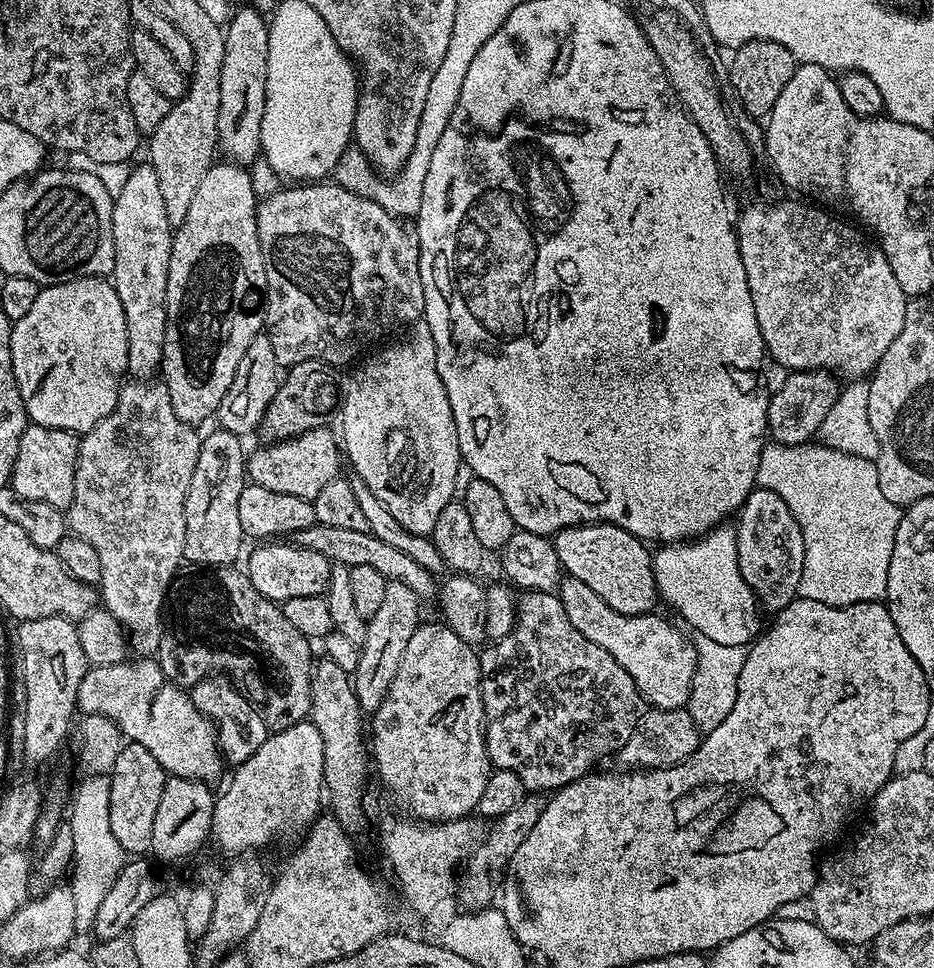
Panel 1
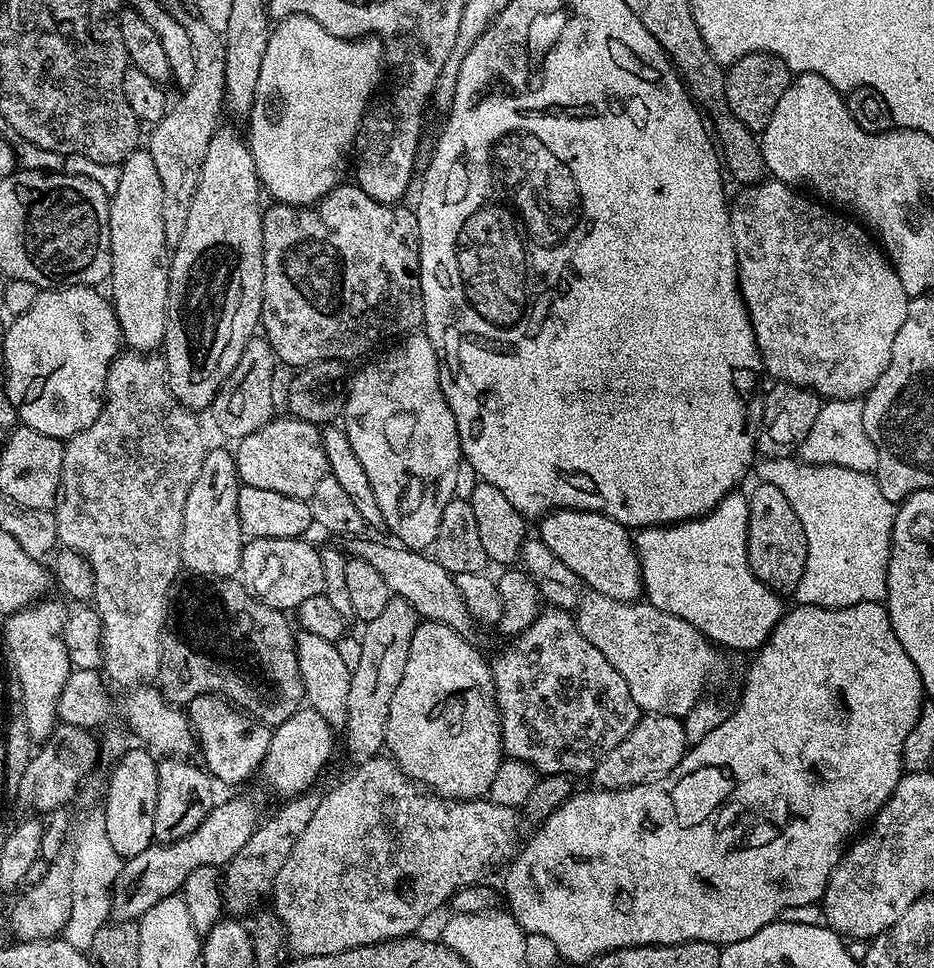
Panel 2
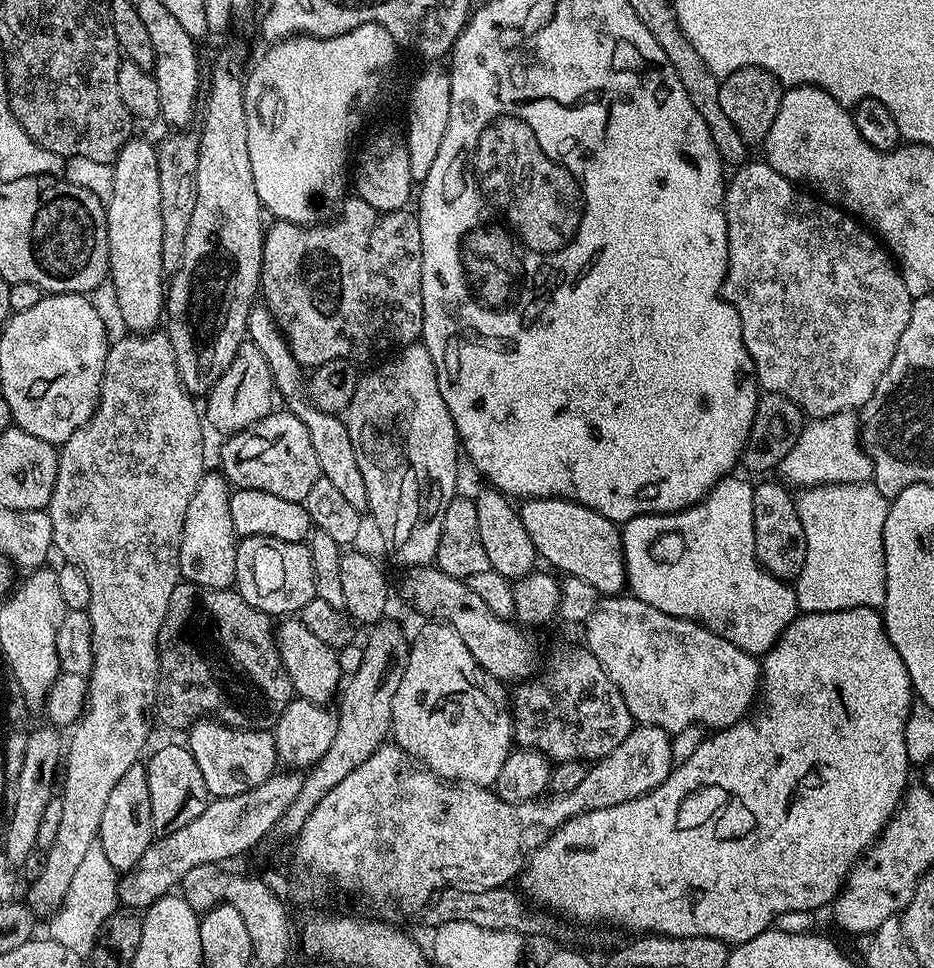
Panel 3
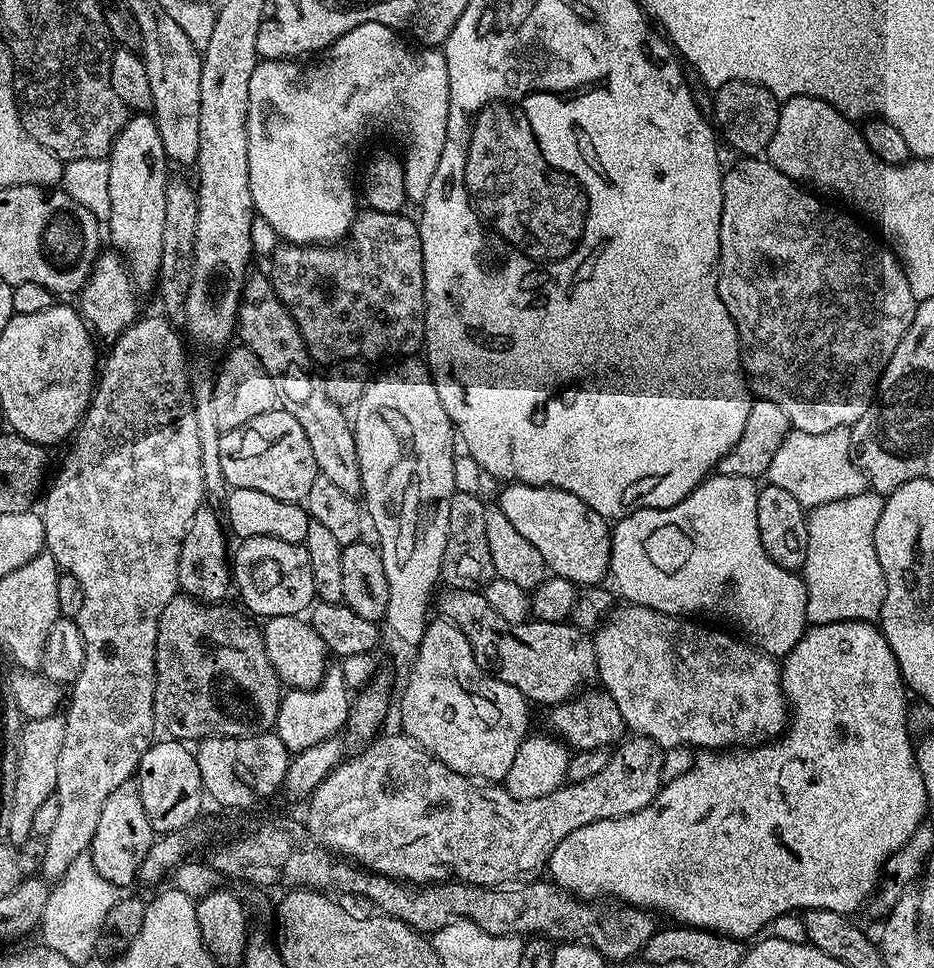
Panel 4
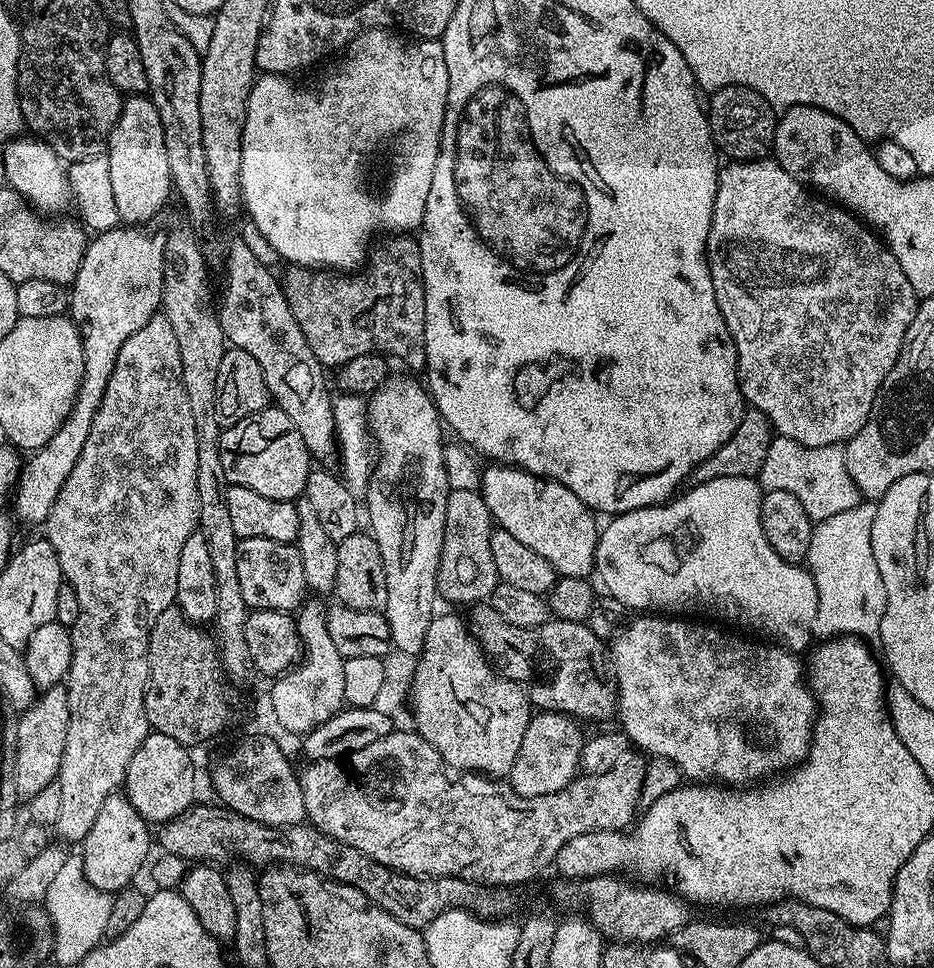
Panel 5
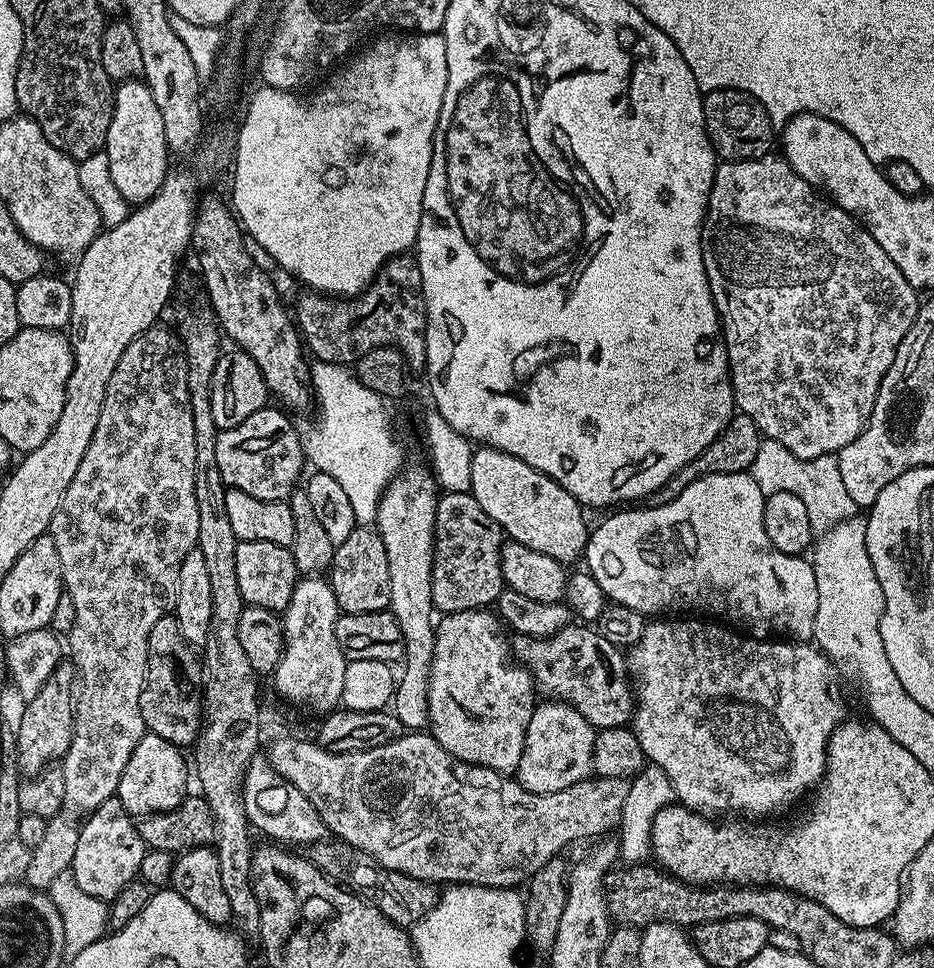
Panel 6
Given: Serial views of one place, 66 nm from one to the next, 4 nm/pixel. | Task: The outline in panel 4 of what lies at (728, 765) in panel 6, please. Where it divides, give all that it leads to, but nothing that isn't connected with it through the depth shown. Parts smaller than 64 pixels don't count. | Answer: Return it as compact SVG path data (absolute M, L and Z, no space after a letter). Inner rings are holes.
M625 603L623 607L613 607L607 620L594 633L596 674L599 683L604 683L601 684L603 691L612 695L614 702L618 706L618 710L622 714L625 725L635 735L644 736L648 740L653 740L655 744L660 745L661 749L664 750L681 746L691 746L696 750L724 750L729 746L740 746L745 742L751 741L748 739L752 735L764 735L760 737L776 738L783 733L790 719L790 709L784 699L784 691L780 685L780 664L773 657L767 656L765 652L761 652L758 648L753 648L747 642L741 642L735 635L729 634L719 627L705 626L703 623L693 622L688 618L667 616L658 610L650 610L646 606L638 606L637 604Z

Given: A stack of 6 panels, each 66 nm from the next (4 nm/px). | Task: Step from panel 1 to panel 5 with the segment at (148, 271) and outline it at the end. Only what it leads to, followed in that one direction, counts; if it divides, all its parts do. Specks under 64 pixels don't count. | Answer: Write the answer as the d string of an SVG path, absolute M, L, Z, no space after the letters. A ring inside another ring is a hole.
M147 95L129 96L120 105L120 117L114 126L114 130L108 136L108 147L106 149L108 165L110 166L110 186L114 189L114 206L118 206L118 218L124 226L148 226L152 219L168 204L168 199L173 199L174 189L172 186L172 175L170 174L170 162L166 158L166 138L162 138L162 118L158 118L158 110L154 102Z

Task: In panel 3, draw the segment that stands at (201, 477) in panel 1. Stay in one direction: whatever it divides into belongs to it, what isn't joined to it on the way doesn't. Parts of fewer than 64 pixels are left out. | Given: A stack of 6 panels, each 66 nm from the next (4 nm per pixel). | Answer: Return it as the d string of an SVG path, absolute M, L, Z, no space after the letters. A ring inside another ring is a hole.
M205 471L198 482L198 490L194 490L194 498L190 498L190 506L186 509L186 522L180 539L180 575L189 584L197 584L203 588L231 589L236 582L236 545L238 537L234 530L234 521L230 518L230 485L219 471Z

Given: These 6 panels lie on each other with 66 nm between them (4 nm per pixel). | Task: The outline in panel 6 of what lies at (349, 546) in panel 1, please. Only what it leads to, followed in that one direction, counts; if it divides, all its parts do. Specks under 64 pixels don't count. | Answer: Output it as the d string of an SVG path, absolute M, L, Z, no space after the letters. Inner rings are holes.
M573 622L548 638L513 635L510 652L527 668L537 689L548 695L545 697L574 706L592 728L623 728L631 721L636 697L625 653L606 642L595 627Z

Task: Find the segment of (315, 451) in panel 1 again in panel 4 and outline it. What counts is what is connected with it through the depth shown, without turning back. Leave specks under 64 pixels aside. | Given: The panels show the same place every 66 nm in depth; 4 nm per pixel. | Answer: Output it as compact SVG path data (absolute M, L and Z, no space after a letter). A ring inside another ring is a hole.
M283 410L258 414L242 428L223 433L218 442L218 458L229 489L262 490L262 494L283 500L304 501L318 475L306 430Z

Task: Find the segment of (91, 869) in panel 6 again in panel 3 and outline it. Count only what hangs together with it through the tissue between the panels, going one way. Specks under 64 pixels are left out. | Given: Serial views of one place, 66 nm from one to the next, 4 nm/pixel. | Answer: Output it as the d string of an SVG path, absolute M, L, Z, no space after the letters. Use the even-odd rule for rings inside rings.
M137 762L122 774L118 786L114 786L110 798L106 798L106 810L102 813L102 822L98 833L98 845L106 854L107 861L117 873L129 872L142 857L154 839L150 822L150 786L148 770L143 763Z

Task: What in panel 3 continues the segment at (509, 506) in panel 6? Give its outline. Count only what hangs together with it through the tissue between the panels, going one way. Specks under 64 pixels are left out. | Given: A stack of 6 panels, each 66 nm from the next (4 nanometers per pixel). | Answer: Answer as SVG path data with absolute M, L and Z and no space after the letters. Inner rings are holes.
M555 496L525 499L518 511L522 526L526 526L526 534L530 534L530 542L534 542L536 555L543 563L545 560L553 564L548 566L564 576L590 582L590 586L594 586L604 596L614 596L625 591L621 529L613 521L573 500L558 500Z

